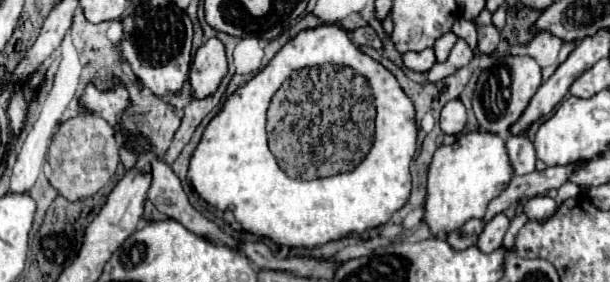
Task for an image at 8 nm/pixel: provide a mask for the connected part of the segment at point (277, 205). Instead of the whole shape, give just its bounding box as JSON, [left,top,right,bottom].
[187,25,417,247]

